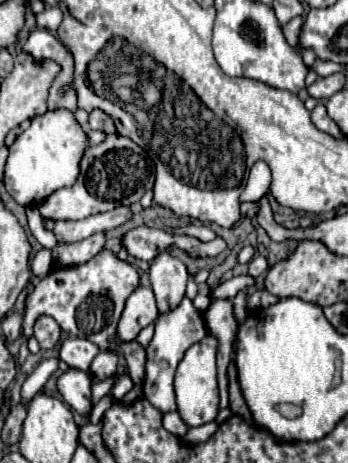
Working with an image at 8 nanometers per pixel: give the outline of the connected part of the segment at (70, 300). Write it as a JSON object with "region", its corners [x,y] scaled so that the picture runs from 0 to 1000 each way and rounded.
{"region":[[[287,542],[253,568],[207,581],[149,581],[138,598],[126,598],[98,629],[75,641],[75,689],[63,702],[63,719],[92,728],[98,693],[126,676],[161,689],[161,698],[201,724],[253,732],[276,741],[287,754],[305,754],[328,737],[333,702],[339,702],[339,650],[362,650],[362,641],[397,620],[391,581],[345,564],[316,542]]]}

